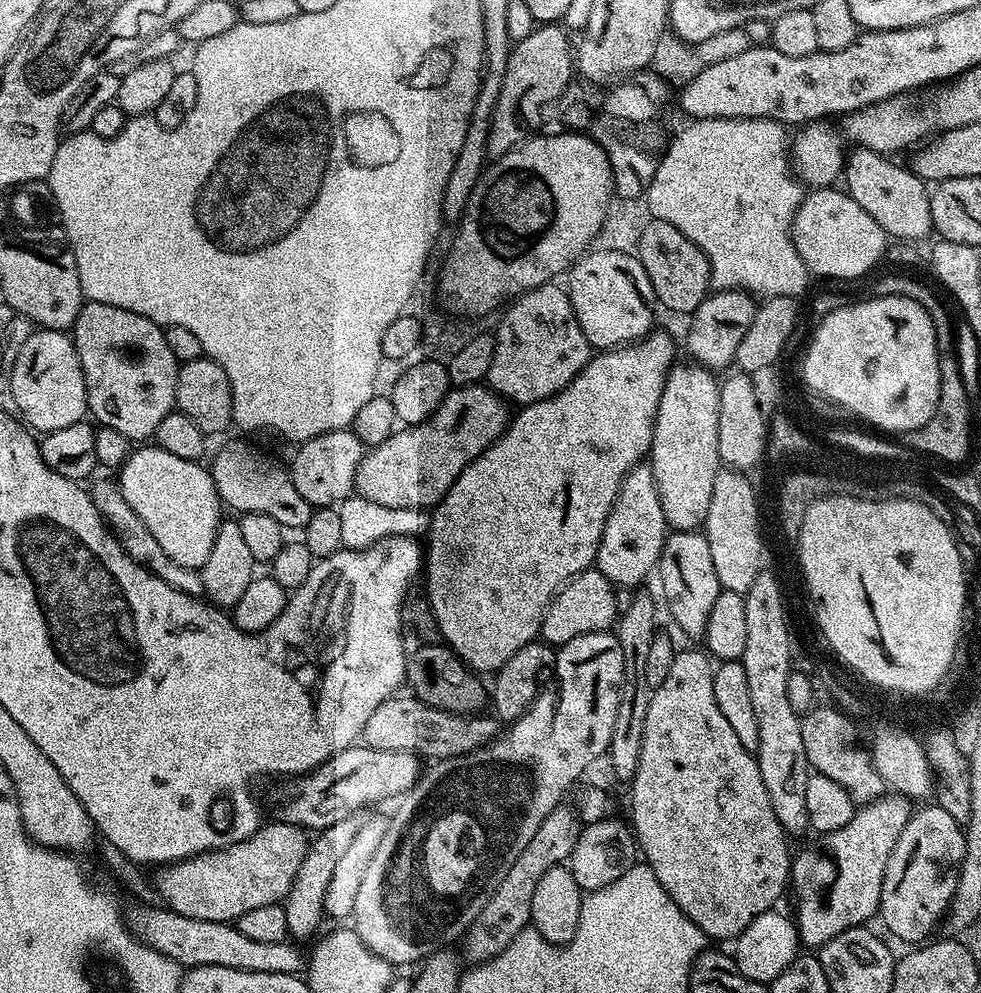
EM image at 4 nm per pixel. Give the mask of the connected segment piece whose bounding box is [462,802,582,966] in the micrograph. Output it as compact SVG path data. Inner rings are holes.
M560 803L546 818L542 818L542 826L534 833L534 838L526 842L526 850L514 858L514 866L506 873L506 878L498 882L498 886L490 894L486 906L478 914L478 918L469 927L462 937L464 952L462 956L469 965L484 964L492 960L523 928L529 927L532 918L532 903L534 902L534 890L538 890L538 882L546 870L561 867L565 862L571 861L572 851L580 837L582 821L580 813L575 807L567 808L567 803Z

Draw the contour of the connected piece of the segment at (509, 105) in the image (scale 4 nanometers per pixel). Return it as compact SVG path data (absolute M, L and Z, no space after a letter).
M553 22L540 24L530 38L513 43L502 90L498 102L492 107L492 125L488 131L489 157L499 158L520 147L541 127L546 113L570 88L574 77L574 44L568 41L568 37L569 33L559 23Z

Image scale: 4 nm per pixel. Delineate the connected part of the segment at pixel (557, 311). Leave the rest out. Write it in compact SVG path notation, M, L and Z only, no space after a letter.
M544 284L515 297L503 309L504 317L494 329L496 349L486 384L509 405L533 404L558 394L588 365L588 339L582 334L582 326L578 326L567 291L558 285Z

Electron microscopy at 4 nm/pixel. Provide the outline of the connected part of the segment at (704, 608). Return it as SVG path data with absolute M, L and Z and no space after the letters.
M669 531L664 538L664 549L660 555L658 577L660 588L664 591L664 600L668 603L668 612L672 620L688 636L703 637L706 630L706 621L710 619L710 609L713 608L718 594L722 591L718 582L718 574L714 570L714 558L710 558L710 542L705 538L703 531L677 532Z

